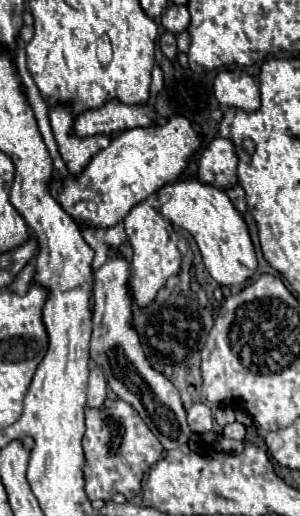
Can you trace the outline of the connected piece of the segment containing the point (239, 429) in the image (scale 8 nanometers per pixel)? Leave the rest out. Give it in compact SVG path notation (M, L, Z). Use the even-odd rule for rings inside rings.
M227 423L223 427L223 435L235 441L243 441L245 439L245 427L241 423Z

